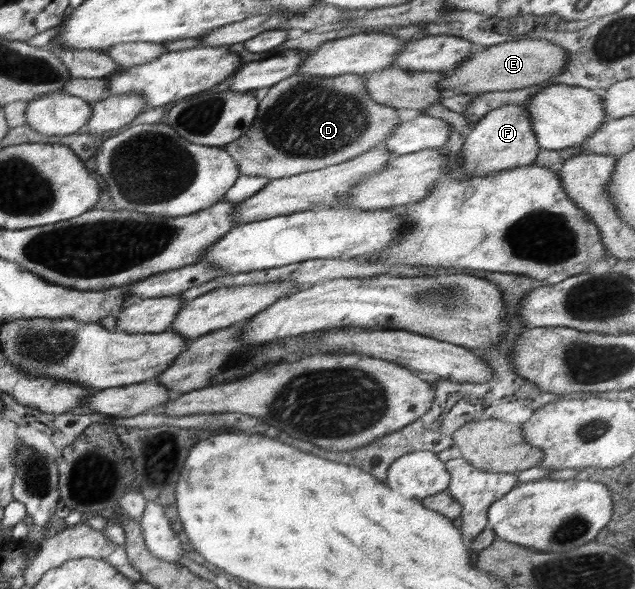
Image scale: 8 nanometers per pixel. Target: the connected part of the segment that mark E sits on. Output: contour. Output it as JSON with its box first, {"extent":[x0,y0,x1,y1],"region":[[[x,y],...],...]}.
{"extent":[438,39,568,94],"region":[[[535,39],[510,40],[493,46],[476,48],[460,67],[454,67],[449,71],[442,72],[444,75],[441,81],[438,81],[440,87],[446,94],[482,94],[489,91],[508,91],[514,89],[522,89],[534,84],[543,84],[549,82],[550,79],[560,75],[563,67],[566,66],[568,55],[562,47],[554,45],[549,41]]]}

